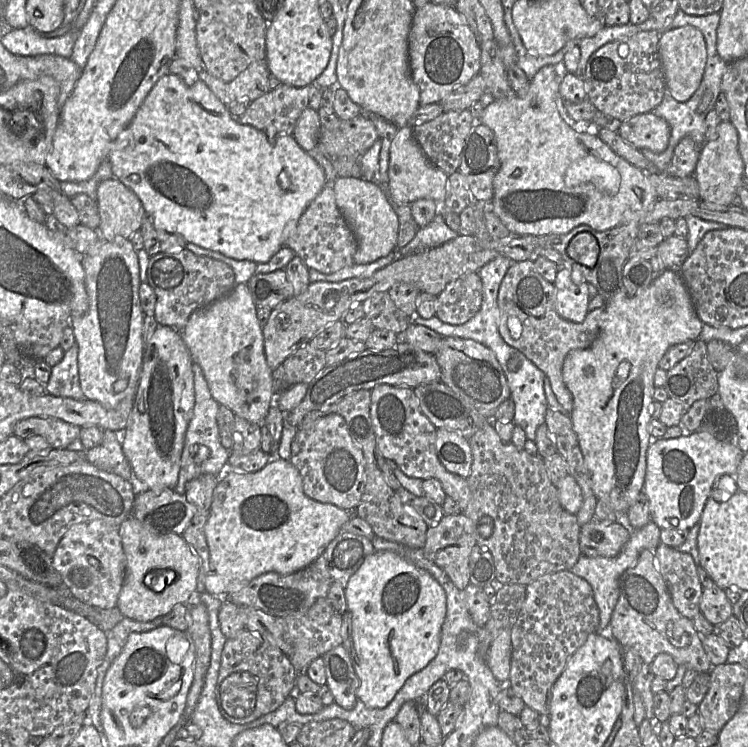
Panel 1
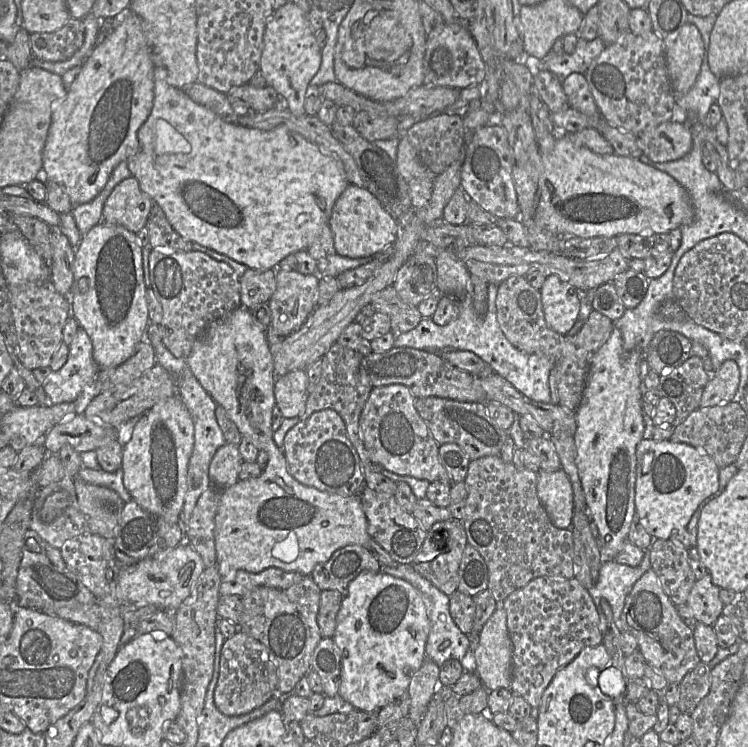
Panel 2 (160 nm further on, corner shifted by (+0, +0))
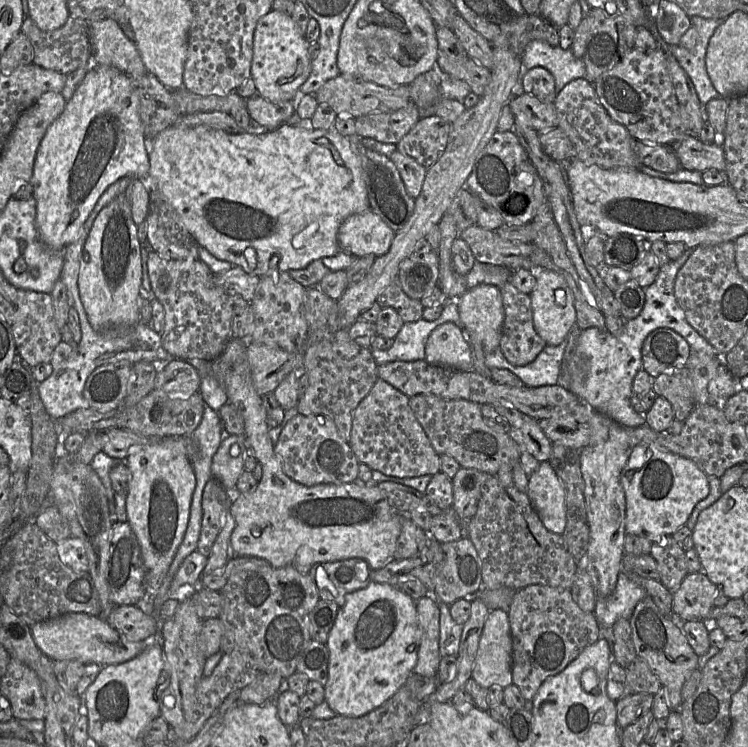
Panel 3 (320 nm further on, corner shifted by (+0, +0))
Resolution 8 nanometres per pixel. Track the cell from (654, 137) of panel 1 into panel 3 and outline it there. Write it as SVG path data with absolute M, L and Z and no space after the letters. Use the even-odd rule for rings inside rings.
M687 134L671 144L679 159L681 168L702 172L706 169L726 169L723 146L719 142L703 143L696 136Z

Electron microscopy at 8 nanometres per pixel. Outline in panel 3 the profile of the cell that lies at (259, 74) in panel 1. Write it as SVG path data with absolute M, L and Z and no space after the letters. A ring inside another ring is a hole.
M260 95L246 99L246 108L251 119L268 131L277 129L296 113L292 101L273 102Z

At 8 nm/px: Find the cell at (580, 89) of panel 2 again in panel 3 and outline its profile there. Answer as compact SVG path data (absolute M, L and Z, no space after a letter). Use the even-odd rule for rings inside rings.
M586 78L575 79L557 94L554 105L558 128L562 129L575 147L575 159L603 169L635 168L641 163L634 152L635 139L628 130L614 121L596 94L594 85Z

